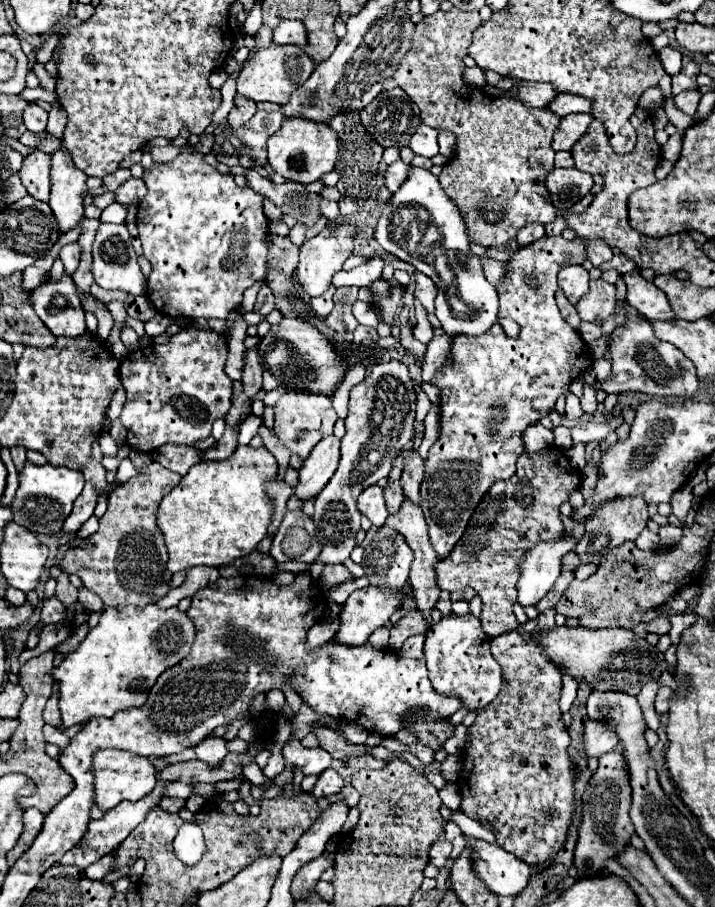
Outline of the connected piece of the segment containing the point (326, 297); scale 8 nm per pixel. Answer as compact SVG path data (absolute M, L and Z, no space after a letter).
M330 287L328 291L324 291L318 297L312 297L312 309L316 315L320 317L328 317L332 311L332 295L334 295L334 287Z

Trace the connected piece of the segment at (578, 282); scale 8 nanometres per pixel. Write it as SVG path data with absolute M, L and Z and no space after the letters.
M568 265L558 273L558 285L564 289L570 303L578 303L582 295L588 293L590 275L582 265Z

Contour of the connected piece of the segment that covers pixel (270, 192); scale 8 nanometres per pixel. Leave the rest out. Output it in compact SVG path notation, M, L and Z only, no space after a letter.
M248 169L244 175L248 179L248 187L250 189L254 189L256 193L268 197L276 207L282 209L282 213L294 217L294 221L298 225L310 229L320 219L320 215L322 215L320 213L322 195L310 193L310 191L306 191L304 185L292 183L292 181L276 185L270 179L258 175L252 169Z

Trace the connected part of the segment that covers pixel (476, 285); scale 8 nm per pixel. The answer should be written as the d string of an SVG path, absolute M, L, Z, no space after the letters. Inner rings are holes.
M412 167L406 183L382 207L374 237L384 251L412 263L414 269L436 283L436 317L450 337L480 335L498 321L496 287L486 281L480 257L470 251L464 217L460 217L456 203L444 193L436 175Z

